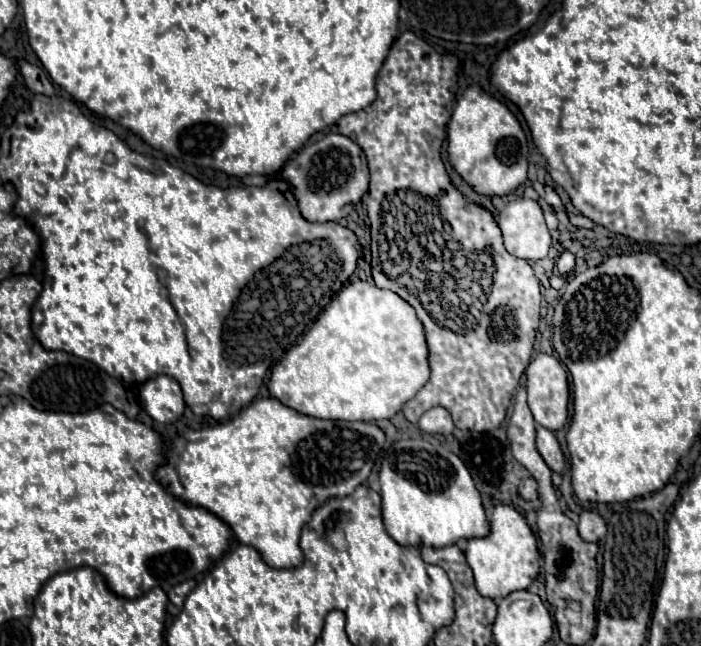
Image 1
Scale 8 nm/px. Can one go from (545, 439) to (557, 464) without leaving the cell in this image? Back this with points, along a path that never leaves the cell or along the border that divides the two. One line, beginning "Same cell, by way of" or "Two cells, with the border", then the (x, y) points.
Same cell, by way of (553, 452)

